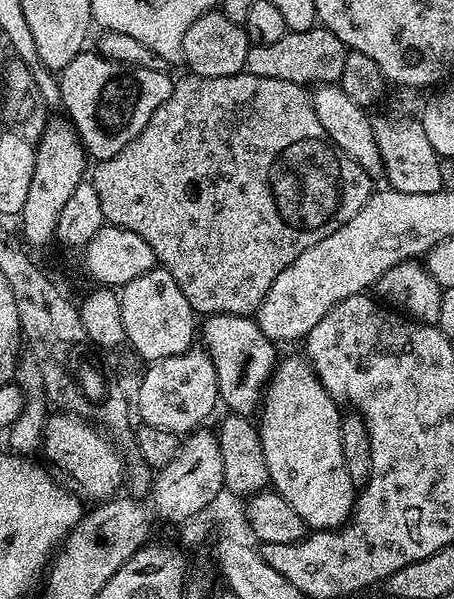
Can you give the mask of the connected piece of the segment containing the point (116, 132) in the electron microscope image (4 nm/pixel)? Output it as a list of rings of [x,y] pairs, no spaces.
[[[85,49],[78,57],[74,57],[74,61],[70,61],[70,65],[66,65],[63,71],[59,72],[58,80],[61,87],[63,114],[79,133],[85,152],[91,158],[93,155],[93,160],[96,161],[122,153],[122,149],[126,149],[126,145],[130,145],[130,141],[134,141],[134,137],[138,137],[138,133],[146,129],[146,121],[154,117],[154,109],[158,109],[158,105],[162,105],[162,101],[170,97],[174,82],[173,76],[170,76],[168,71],[142,69],[118,61],[110,61],[92,49]]]

